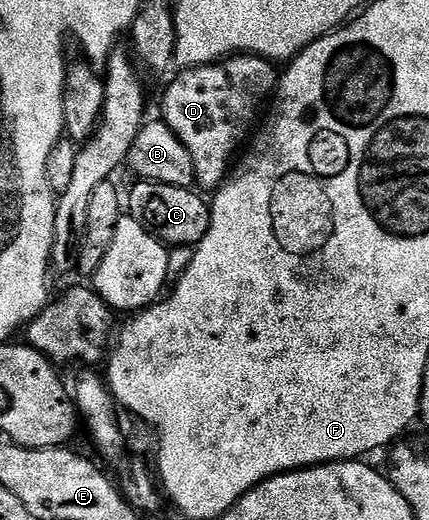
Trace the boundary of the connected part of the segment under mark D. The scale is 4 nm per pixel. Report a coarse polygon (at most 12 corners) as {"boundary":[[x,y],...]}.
{"boundary":[[238,54],[178,71],[159,116],[198,189],[225,183],[279,72]]}

